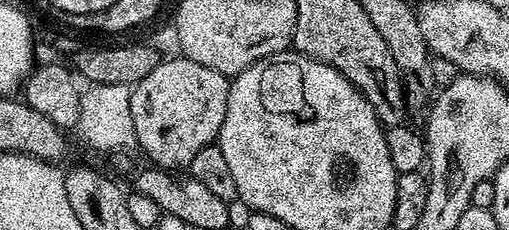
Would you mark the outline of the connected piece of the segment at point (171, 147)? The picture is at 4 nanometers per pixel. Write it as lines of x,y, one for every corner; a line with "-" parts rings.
176,55
172,61
167,59
160,60
157,67
153,67
153,71
149,71
149,75
145,75
145,79
141,79
138,85
131,89
131,108
129,110
129,120
133,131
135,132
135,139
138,148
143,148
143,153
148,157
152,166
160,169
169,169
172,171
186,170
193,163
193,159
197,156
197,151
201,151
201,147
209,147
216,144
219,140
219,132
221,131
221,123
225,123
225,107
227,106
227,91
229,88
229,78
223,73
213,71
213,67
201,67
201,63
193,63
182,55

